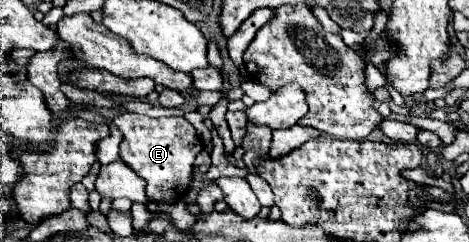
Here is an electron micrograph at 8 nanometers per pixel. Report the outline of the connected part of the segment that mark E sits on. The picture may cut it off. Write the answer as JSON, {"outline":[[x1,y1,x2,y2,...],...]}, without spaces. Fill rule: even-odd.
{"outline":[[122,112,112,122,124,134,124,140,120,144,120,158,126,160,126,164,130,164,130,168,134,168,134,172,138,172,138,176,142,176,146,180,146,196,148,196,148,200,166,202,166,200,184,198,184,194,186,194,186,190,188,190,188,186,192,182,194,160,200,154,200,150,204,148,204,144,198,138,194,126,186,118,148,118,148,116,134,114,134,112]]}

